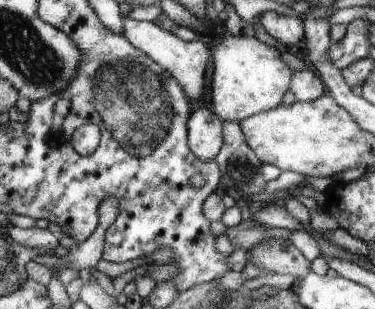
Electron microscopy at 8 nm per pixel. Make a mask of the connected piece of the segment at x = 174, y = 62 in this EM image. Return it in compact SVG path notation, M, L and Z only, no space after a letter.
M124 18L124 30L122 33L133 45L138 47L147 57L150 57L155 63L161 65L177 80L177 83L183 88L186 96L190 101L201 101L205 97L205 69L207 63L211 59L210 50L201 42L186 42L179 37L169 33L160 25L150 21L138 21L134 19Z

